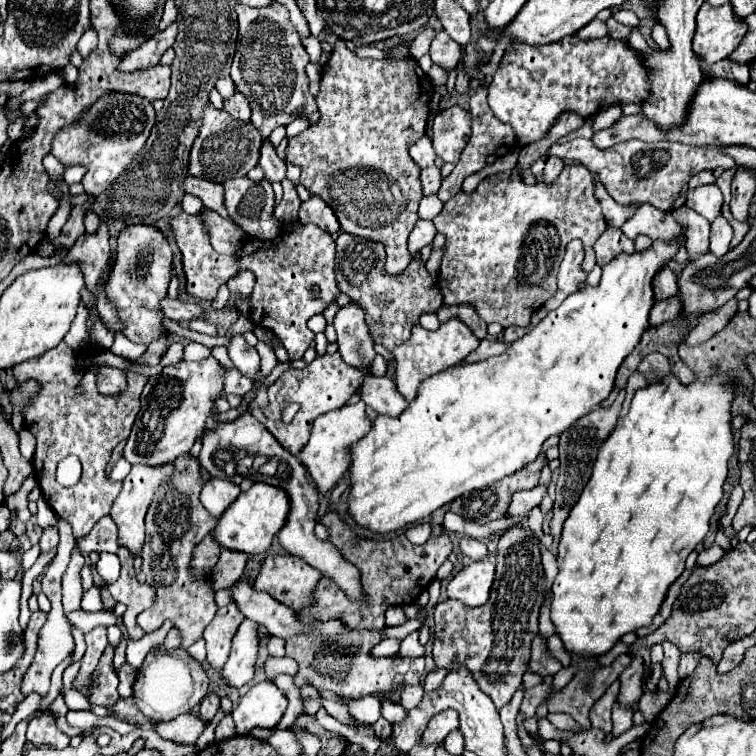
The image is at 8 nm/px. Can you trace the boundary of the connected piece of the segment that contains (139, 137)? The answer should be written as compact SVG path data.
M123 94L103 96L99 104L93 104L91 110L85 112L79 124L67 126L63 128L63 132L55 134L51 154L59 158L65 166L87 166L87 174L83 178L85 192L99 196L99 192L105 192L111 182L129 168L131 160L149 138L149 132L155 122L155 110L149 100Z

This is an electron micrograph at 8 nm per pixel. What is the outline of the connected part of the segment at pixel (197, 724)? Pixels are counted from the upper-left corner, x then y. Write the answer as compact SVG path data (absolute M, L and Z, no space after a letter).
M183 714L183 716L177 716L175 720L159 722L155 726L155 732L163 740L171 740L171 742L187 746L187 744L195 744L195 740L203 732L203 728L205 728L203 720L191 718L191 714Z

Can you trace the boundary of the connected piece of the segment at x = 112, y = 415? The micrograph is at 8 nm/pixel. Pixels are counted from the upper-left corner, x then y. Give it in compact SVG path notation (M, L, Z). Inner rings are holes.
M65 342L43 354L39 360L27 360L13 368L17 386L27 380L35 380L41 388L39 394L23 408L25 428L37 438L31 464L45 500L59 518L73 526L75 540L87 536L97 520L111 512L111 504L121 492L123 484L109 480L105 468L113 448L121 440L127 440L139 412L141 392L149 380L141 372L127 370L127 388L117 396L103 396L95 384L97 368L99 364L79 366L79 354ZM69 454L75 454L81 460L83 474L75 486L63 488L55 480L55 468Z

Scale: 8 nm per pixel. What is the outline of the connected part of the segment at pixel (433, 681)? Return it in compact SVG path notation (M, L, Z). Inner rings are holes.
M438 668L437 672L431 672L431 674L427 674L425 676L425 692L431 692L431 690L435 690L437 686L441 686L441 682L443 682L443 678L448 674L448 670L445 668Z

